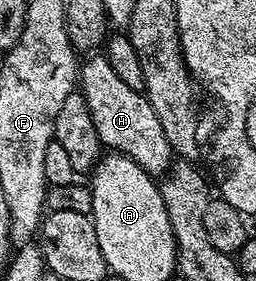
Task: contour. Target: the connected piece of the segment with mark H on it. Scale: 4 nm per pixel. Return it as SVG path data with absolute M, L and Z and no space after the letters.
M99 54L88 55L84 64L82 61L77 72L77 84L89 106L89 114L93 114L93 126L97 126L99 140L106 149L133 158L151 176L166 175L175 155L153 106L143 92L132 90L121 81L106 57L95 55Z

